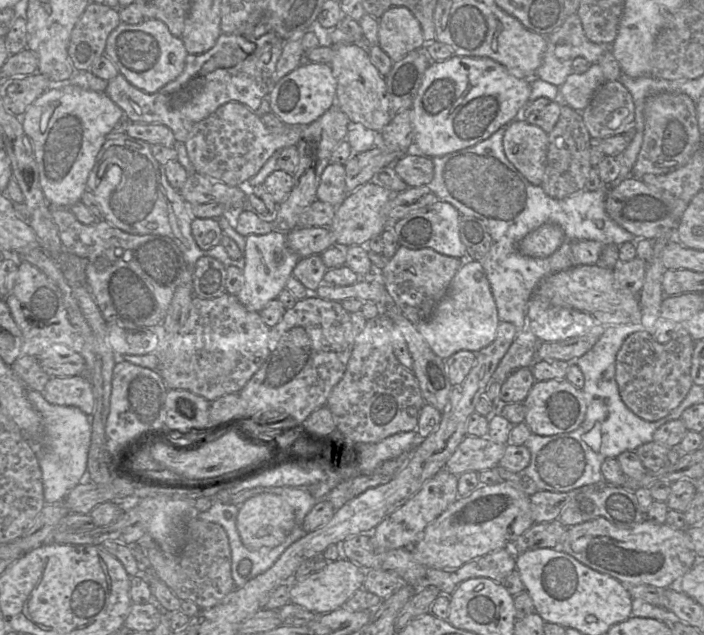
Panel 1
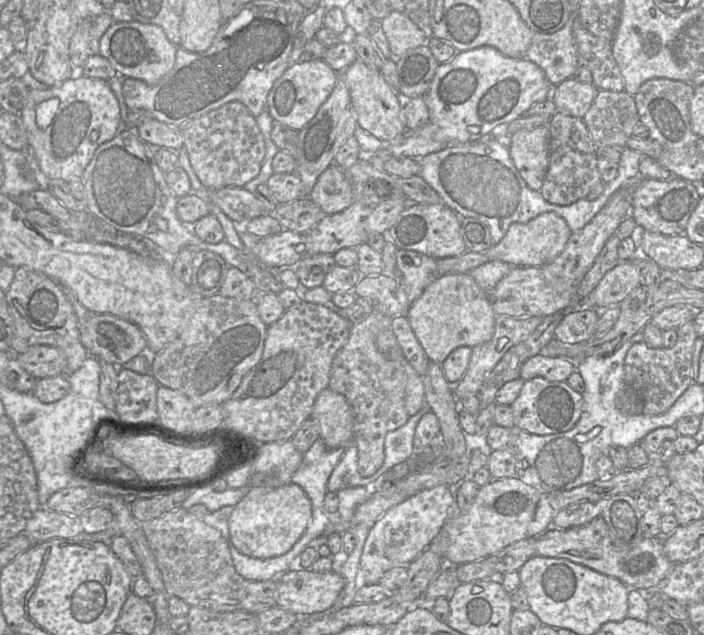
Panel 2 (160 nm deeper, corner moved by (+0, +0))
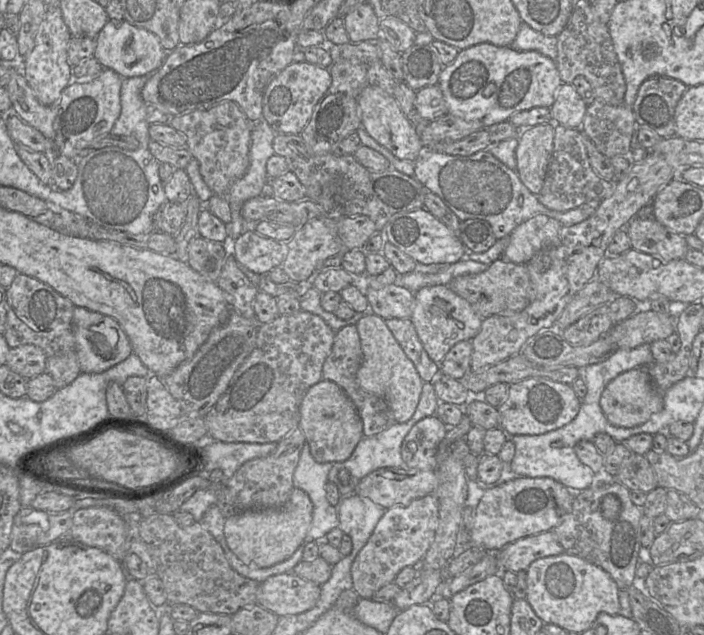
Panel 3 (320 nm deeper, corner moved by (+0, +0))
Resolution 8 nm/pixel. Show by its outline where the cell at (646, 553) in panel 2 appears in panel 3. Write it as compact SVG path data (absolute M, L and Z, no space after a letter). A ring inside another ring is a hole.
M554 530L518 539L496 553L500 574L526 571L537 559L564 553Z

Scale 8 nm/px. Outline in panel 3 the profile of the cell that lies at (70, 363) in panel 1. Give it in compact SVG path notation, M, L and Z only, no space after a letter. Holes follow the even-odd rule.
M31 344L10 348L6 365L26 380L30 380L45 372L46 355L44 351Z

